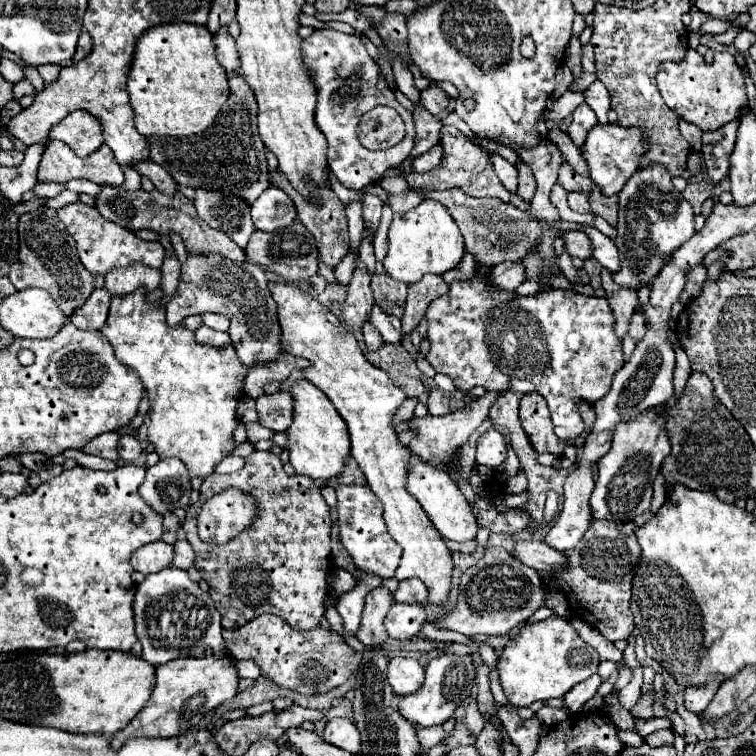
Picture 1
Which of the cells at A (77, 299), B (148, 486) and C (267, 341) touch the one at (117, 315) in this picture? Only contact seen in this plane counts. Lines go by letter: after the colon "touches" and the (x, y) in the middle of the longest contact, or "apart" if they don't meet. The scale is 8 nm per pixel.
A: apart
B: touches (180, 461)
C: touches (166, 320)

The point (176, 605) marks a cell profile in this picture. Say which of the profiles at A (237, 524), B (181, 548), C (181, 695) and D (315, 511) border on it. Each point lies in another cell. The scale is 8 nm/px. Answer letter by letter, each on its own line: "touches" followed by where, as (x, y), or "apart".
A: apart
B: touches (179, 567)
C: touches (194, 656)
D: touches (216, 609)

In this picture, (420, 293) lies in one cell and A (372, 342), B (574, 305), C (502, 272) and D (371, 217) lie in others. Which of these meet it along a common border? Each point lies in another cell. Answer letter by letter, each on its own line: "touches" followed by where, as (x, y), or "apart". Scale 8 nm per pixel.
A: apart
B: touches (435, 299)
C: apart
D: apart

